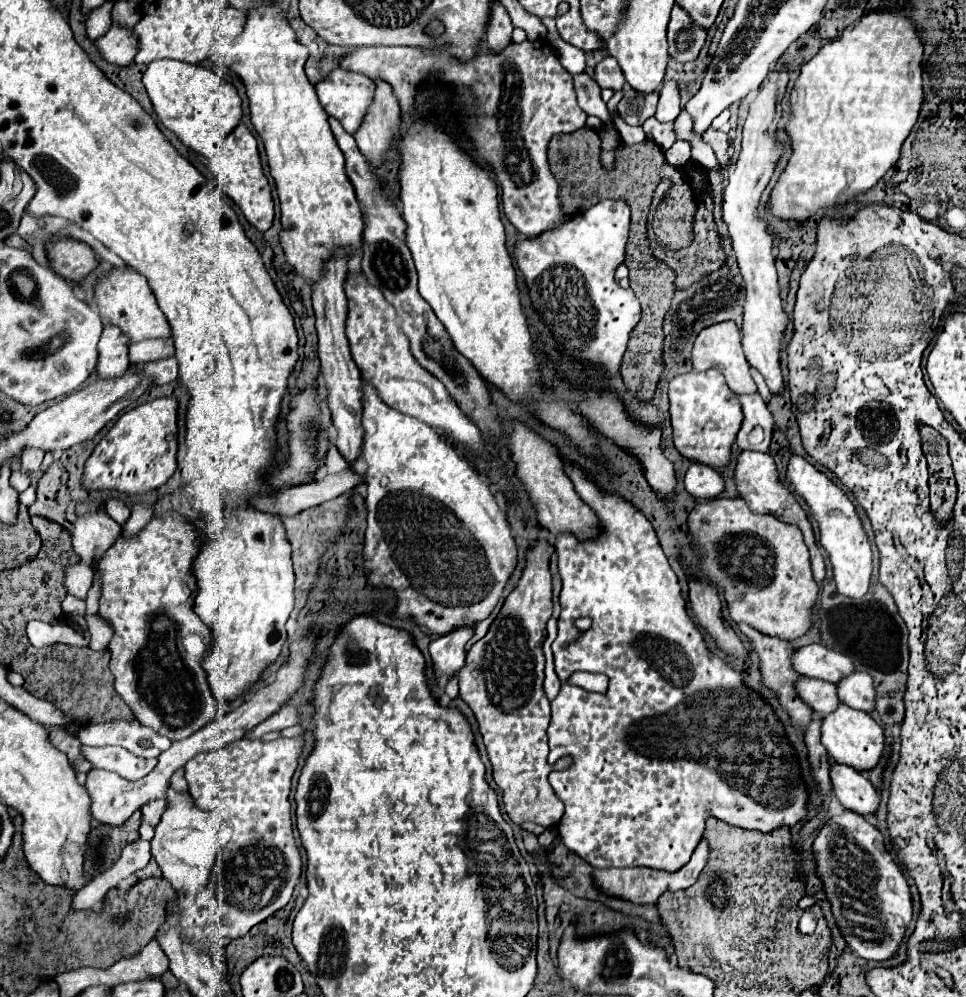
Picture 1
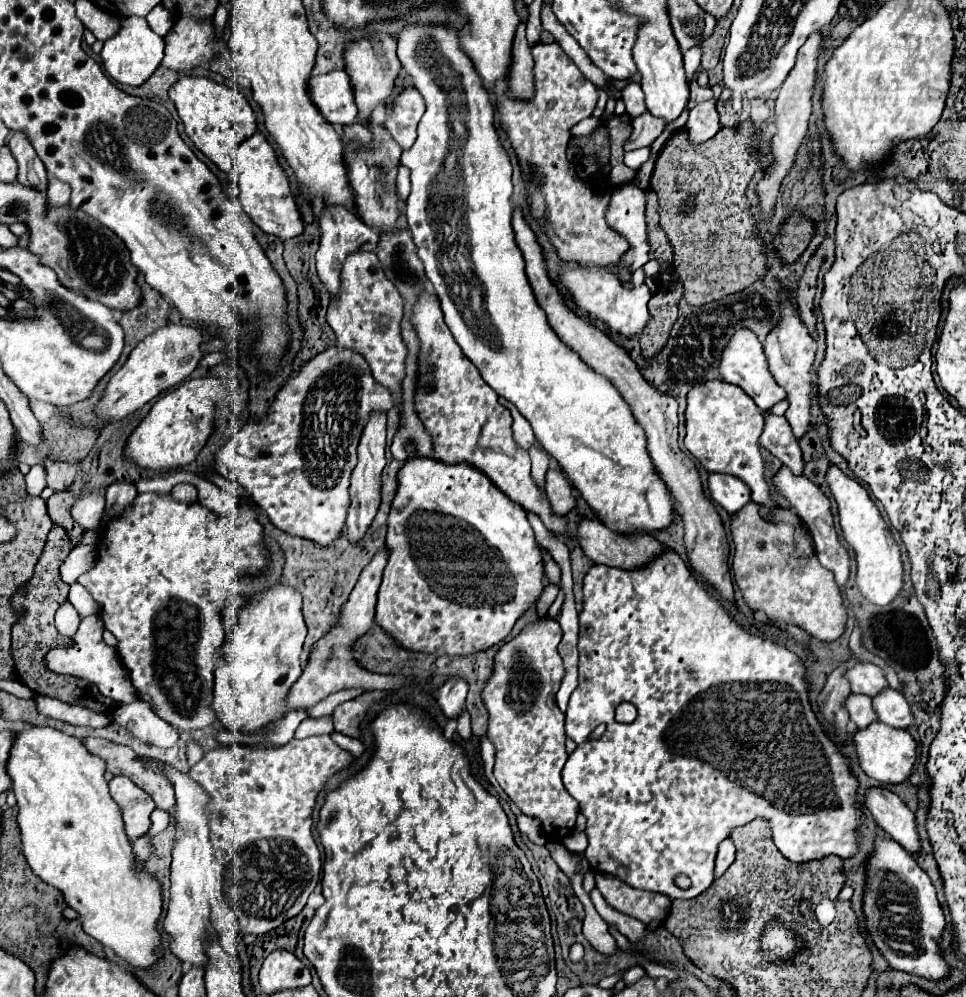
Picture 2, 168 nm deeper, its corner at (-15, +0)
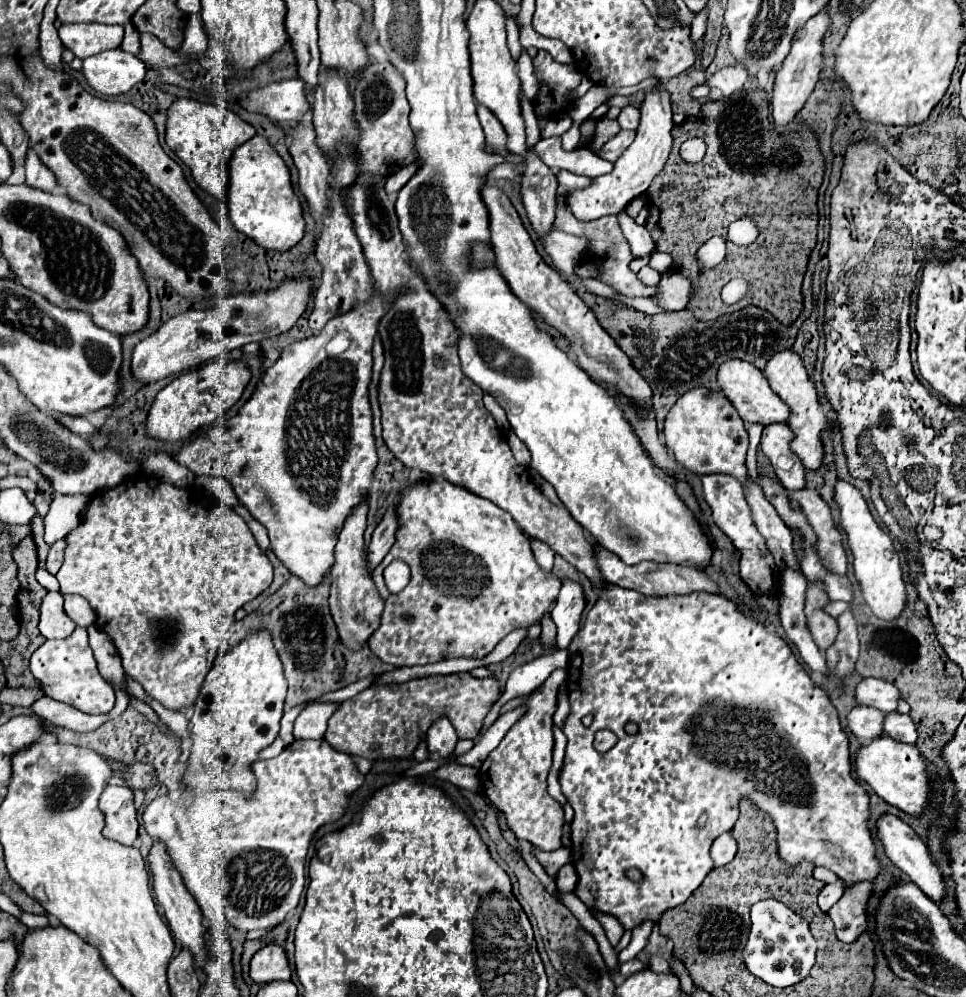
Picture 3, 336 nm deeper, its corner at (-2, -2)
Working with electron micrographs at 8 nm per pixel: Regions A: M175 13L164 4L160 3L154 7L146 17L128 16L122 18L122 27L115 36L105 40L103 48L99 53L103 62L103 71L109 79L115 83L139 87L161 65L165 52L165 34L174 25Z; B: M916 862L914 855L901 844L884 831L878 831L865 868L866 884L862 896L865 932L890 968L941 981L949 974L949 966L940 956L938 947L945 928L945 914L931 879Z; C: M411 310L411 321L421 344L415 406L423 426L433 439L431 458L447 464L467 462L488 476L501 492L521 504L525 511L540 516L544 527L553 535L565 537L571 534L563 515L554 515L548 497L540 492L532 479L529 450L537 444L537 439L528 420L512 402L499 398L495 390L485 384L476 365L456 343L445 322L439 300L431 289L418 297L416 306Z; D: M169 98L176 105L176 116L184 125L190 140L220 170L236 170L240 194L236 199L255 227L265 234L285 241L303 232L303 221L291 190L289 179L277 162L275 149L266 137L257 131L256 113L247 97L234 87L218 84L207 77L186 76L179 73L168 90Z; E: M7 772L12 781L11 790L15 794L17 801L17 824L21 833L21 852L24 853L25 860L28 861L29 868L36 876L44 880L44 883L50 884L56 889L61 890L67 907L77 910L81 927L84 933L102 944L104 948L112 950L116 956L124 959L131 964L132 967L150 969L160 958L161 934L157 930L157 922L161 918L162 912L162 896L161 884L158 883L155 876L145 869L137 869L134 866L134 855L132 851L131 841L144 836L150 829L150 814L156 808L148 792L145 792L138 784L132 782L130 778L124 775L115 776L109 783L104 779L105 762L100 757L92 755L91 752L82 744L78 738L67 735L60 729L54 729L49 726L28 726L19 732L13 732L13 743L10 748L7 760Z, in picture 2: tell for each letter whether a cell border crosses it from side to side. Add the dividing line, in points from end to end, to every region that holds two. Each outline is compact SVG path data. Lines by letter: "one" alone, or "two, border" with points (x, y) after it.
A: two, border (145, 17), (147, 24), (152, 30), (163, 37)
B: one
C: two, border (500, 398), (499, 401), (508, 410), (512, 419), (512, 438), (519, 447), (528, 451)
D: two, border (256, 131), (237, 146), (231, 156), (233, 159), (232, 169)
E: two, border (109, 783), (108, 792), (113, 802), (119, 808), (124, 833), (130, 841)

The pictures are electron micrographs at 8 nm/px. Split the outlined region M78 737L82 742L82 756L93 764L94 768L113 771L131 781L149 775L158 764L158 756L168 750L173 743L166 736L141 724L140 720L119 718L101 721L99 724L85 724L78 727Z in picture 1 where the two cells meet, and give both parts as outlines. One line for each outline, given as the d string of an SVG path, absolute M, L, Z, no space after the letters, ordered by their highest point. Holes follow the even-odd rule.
M119 718L101 721L99 724L85 724L78 727L82 745L92 747L122 746L132 754L145 758L158 758L173 743L166 736L141 724L140 720Z
M82 745L82 756L94 768L113 771L131 781L149 775L158 764L158 758L145 758L132 754L122 746L92 747Z

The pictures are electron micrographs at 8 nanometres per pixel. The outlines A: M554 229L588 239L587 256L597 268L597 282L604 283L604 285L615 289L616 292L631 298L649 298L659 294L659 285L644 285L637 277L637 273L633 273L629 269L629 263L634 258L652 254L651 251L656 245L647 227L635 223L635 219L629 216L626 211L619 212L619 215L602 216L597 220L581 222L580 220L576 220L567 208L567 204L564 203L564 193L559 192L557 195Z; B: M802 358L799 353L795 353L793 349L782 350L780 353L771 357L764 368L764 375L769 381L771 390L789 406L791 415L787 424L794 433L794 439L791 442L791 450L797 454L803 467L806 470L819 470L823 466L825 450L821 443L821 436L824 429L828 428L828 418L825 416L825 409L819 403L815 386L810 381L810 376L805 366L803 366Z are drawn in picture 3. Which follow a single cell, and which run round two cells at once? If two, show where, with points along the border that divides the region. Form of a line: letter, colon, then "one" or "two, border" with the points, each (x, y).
A: two, border (616, 215), (622, 234), (628, 241), (630, 252), (634, 257)
B: one

